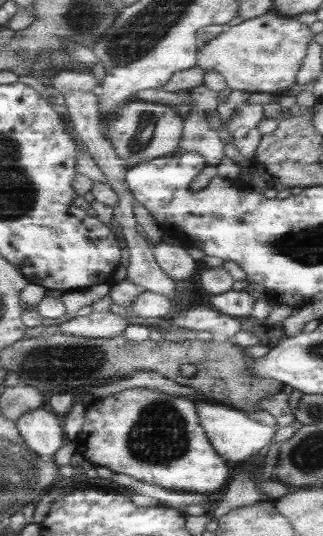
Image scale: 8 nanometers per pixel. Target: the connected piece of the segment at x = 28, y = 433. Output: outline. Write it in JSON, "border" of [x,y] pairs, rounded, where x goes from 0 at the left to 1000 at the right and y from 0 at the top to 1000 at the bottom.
{"border":[[[142,756],[71,774],[53,793],[80,828],[133,853],[173,847],[207,821],[192,795],[198,784],[149,769]]]}

